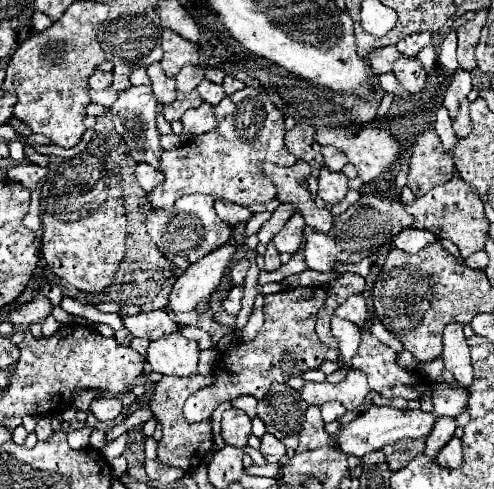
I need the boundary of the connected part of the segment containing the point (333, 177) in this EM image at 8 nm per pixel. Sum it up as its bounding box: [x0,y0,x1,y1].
[318,168,348,204]

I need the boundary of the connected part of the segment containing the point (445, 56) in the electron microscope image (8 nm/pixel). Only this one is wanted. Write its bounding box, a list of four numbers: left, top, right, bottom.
[440,32,458,70]

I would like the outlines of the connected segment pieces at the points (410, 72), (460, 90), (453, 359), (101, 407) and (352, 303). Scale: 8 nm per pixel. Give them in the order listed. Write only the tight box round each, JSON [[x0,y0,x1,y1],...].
[[392,58,426,92],[444,68,472,120],[442,324,472,388],[90,398,122,422],[334,296,368,328]]

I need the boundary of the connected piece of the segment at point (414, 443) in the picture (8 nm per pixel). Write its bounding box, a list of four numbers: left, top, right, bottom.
[382,440,426,472]

